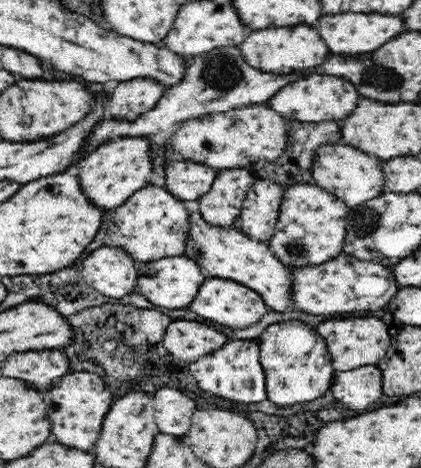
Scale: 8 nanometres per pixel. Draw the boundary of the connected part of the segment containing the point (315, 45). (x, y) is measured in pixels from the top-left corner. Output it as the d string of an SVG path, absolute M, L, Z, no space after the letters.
M308 24L298 26L282 26L282 28L268 28L268 30L249 30L250 36L243 38L239 49L253 68L263 72L274 72L275 74L288 74L299 71L298 68L320 66L328 54L326 42L320 38L318 30Z

